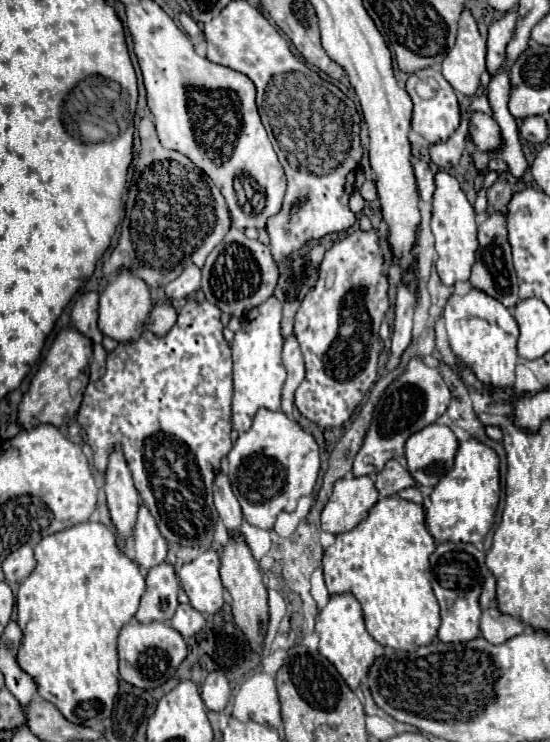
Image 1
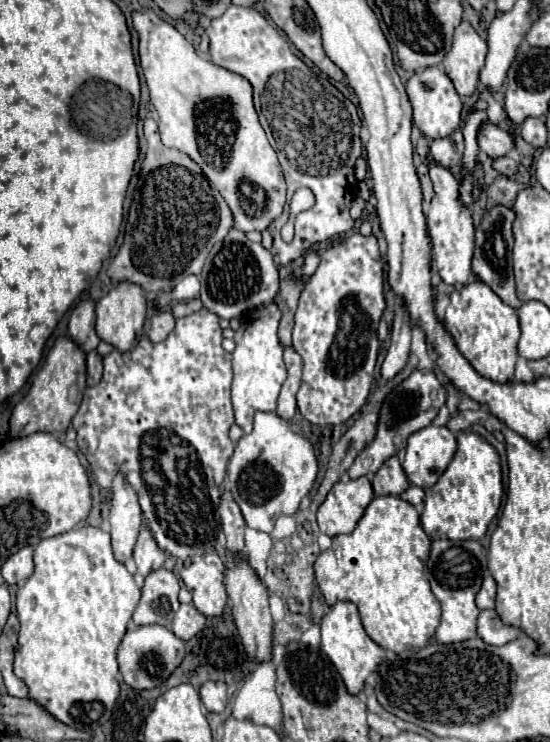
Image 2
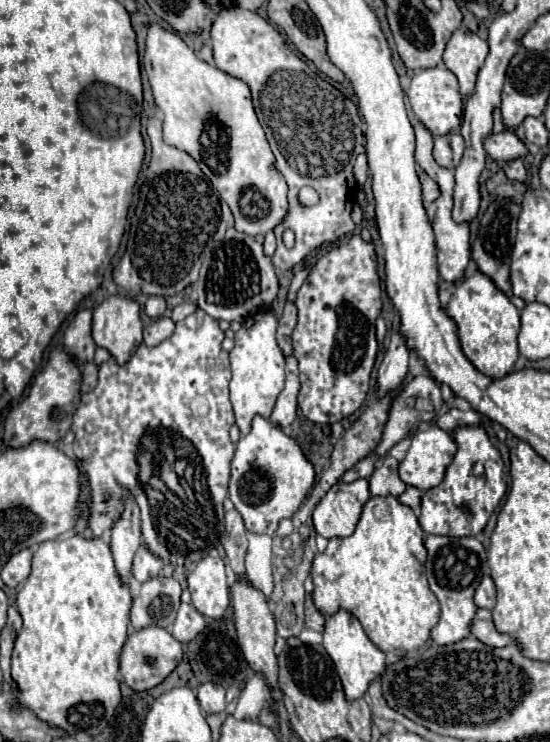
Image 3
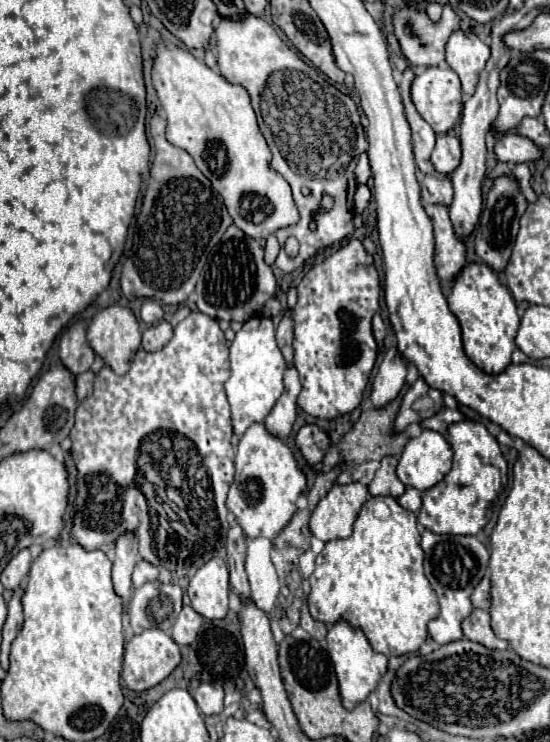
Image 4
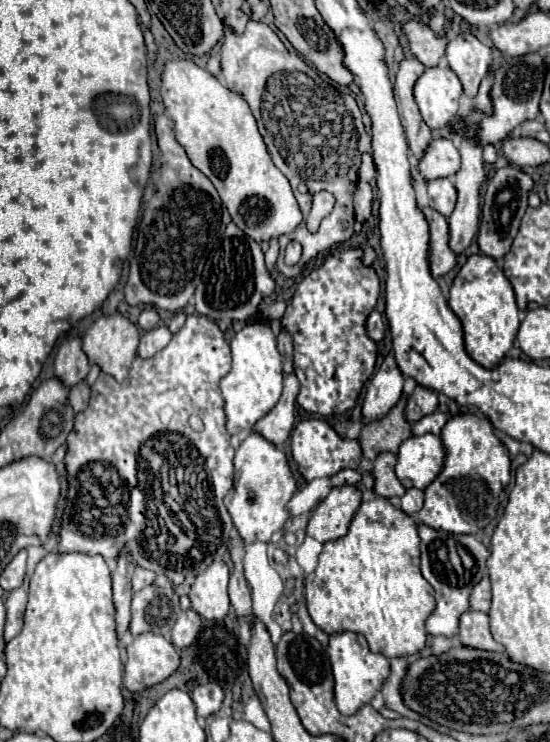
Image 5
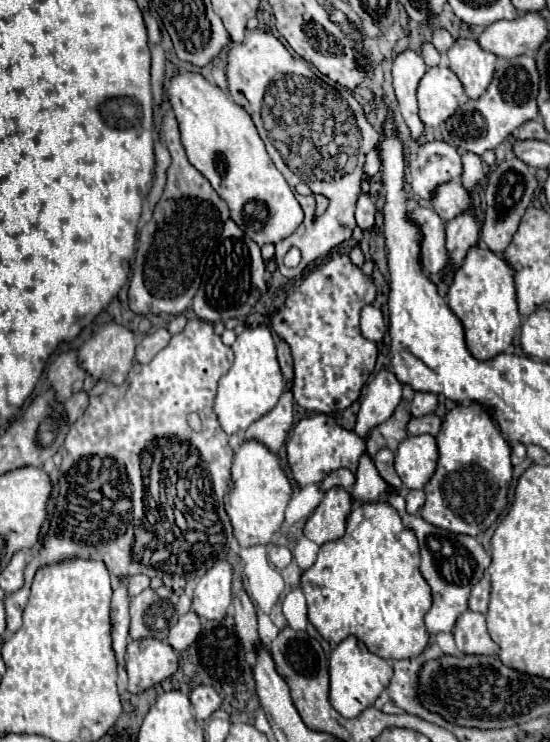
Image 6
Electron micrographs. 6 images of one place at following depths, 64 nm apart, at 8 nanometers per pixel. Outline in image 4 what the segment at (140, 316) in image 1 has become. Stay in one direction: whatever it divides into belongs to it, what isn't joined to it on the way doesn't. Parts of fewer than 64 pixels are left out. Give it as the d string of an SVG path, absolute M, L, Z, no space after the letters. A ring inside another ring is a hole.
M112 304L112 306L100 310L92 318L92 322L88 326L88 342L90 342L90 346L94 348L94 352L98 356L104 358L104 362L110 364L110 368L116 374L126 374L128 372L130 362L132 362L134 354L140 348L140 340L142 340L142 330L140 330L138 318L134 316L134 312L130 308L120 306L120 304Z

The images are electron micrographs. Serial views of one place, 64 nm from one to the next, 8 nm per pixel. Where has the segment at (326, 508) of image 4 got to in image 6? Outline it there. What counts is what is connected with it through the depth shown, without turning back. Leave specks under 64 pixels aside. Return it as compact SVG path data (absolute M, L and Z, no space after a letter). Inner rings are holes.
M336 486L326 492L324 500L310 514L304 536L314 540L316 544L326 544L330 540L338 540L346 530L346 518L350 514L352 496L348 490Z

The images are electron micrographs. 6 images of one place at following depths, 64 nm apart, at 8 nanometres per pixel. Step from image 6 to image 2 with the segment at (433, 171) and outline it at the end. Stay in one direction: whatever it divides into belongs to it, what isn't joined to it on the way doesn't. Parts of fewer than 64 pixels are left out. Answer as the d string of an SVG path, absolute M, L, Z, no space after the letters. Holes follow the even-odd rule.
M456 130L446 138L432 140L432 144L430 144L432 158L436 160L438 166L444 166L444 168L456 166L458 164L458 154L460 154L460 160L462 160L462 152L464 152L462 130Z

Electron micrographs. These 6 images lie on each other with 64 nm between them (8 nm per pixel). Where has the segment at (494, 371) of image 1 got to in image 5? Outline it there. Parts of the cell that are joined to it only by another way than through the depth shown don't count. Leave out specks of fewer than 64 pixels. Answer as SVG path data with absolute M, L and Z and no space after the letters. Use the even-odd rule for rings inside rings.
M482 254L470 256L452 282L448 306L462 322L468 356L484 368L496 368L510 354L520 326L514 290L498 264Z

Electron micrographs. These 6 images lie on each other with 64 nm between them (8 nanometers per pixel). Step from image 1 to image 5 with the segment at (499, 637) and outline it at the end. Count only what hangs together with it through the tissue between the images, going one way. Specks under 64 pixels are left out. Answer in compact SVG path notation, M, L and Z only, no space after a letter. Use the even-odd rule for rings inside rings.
M466 612L462 614L462 644L492 652L502 652L504 646L496 642L488 628L488 614L484 612Z

